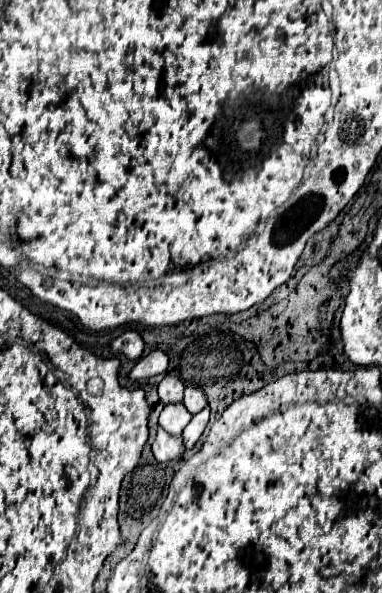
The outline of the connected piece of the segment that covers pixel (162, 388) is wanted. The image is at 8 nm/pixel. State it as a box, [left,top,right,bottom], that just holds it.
[157,376,185,404]

